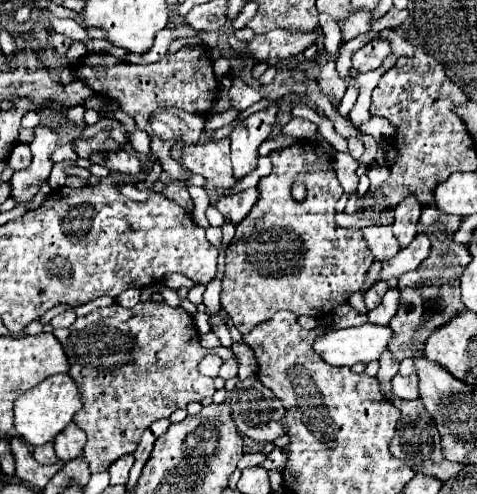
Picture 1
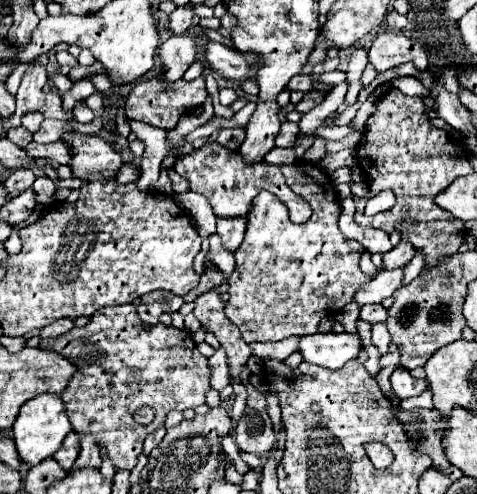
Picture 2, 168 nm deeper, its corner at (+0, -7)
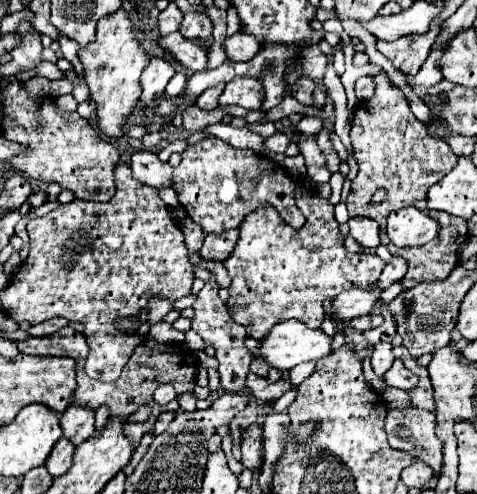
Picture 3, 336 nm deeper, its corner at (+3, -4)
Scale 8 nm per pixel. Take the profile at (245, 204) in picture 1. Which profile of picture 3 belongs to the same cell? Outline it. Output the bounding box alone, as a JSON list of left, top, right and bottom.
[200,229,238,261]

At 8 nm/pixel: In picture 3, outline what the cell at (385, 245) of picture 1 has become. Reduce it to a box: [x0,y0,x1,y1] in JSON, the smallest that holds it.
[348,217,380,247]

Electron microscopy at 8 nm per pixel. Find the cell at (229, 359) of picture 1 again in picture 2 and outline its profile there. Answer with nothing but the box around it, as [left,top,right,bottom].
[41,308,211,470]

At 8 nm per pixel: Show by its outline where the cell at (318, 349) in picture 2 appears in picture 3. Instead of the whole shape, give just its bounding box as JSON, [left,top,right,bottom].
[256,319,332,369]

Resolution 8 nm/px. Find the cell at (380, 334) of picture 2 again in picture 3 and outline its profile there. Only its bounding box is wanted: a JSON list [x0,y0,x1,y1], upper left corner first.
[372,343,394,375]

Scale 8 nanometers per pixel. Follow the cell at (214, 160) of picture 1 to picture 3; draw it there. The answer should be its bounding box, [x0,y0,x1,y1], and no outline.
[172,135,306,235]

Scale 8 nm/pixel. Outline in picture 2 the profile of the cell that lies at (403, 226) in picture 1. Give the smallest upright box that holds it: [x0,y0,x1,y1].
[383,240,415,268]

